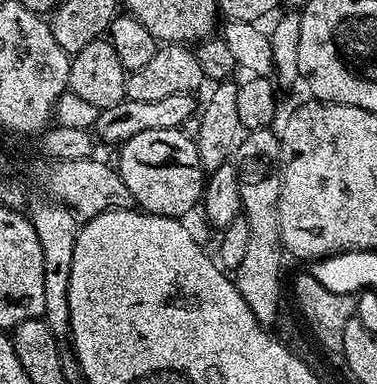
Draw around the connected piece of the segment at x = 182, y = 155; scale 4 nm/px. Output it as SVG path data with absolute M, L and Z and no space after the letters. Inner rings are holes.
M179 130L138 132L119 147L118 169L126 188L130 188L133 203L141 211L167 218L183 219L201 205L206 173L198 156L195 141Z

